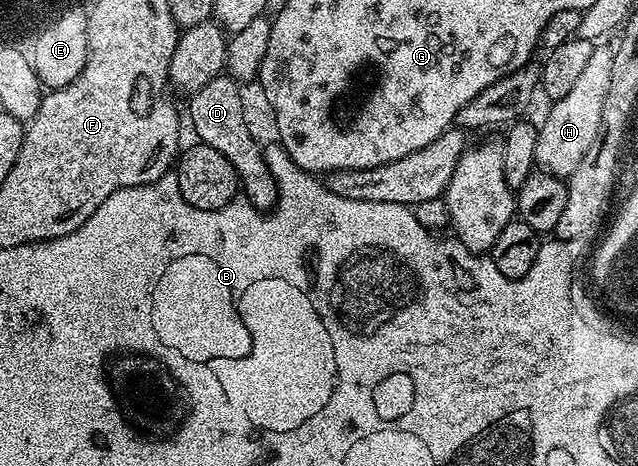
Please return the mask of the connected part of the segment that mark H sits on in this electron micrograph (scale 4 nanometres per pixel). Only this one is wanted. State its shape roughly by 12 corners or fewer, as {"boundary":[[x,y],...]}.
{"boundary":[[594,47],[538,128],[540,171],[568,179],[600,141],[613,50]]}

